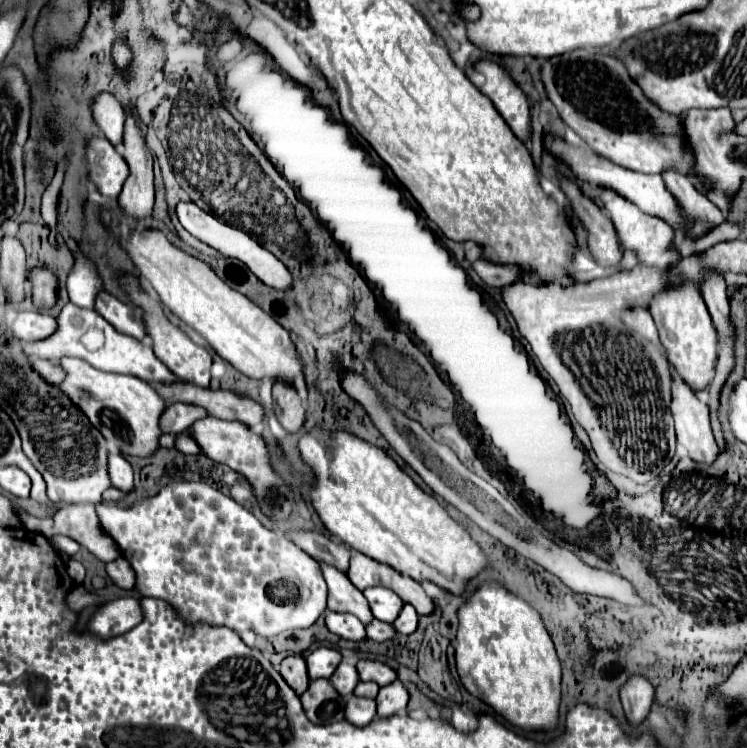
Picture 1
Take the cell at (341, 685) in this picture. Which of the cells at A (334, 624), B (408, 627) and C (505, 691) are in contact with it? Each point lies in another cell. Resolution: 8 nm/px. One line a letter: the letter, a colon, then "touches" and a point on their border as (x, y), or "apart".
A: apart
B: apart
C: apart

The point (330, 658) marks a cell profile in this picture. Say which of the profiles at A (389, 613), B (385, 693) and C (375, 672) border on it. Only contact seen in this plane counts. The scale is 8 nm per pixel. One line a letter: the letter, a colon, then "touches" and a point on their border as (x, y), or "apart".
A: apart
B: apart
C: apart

